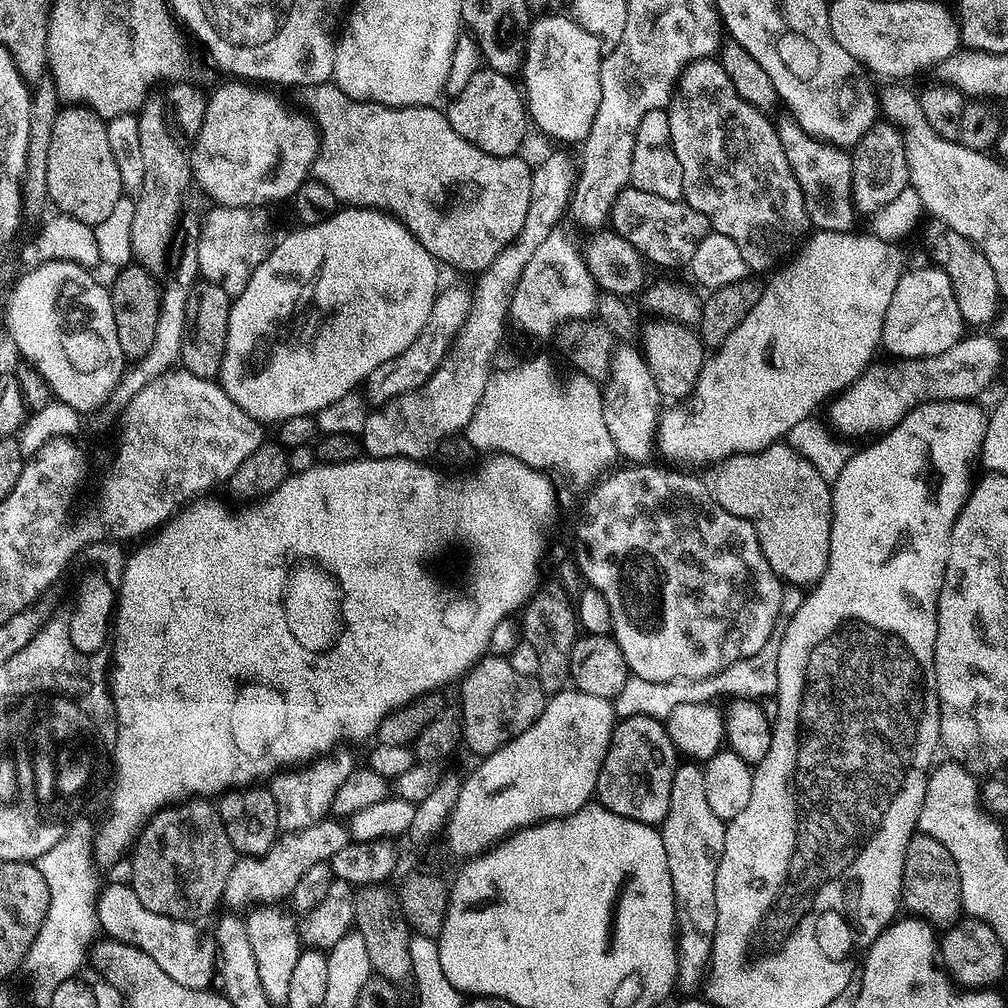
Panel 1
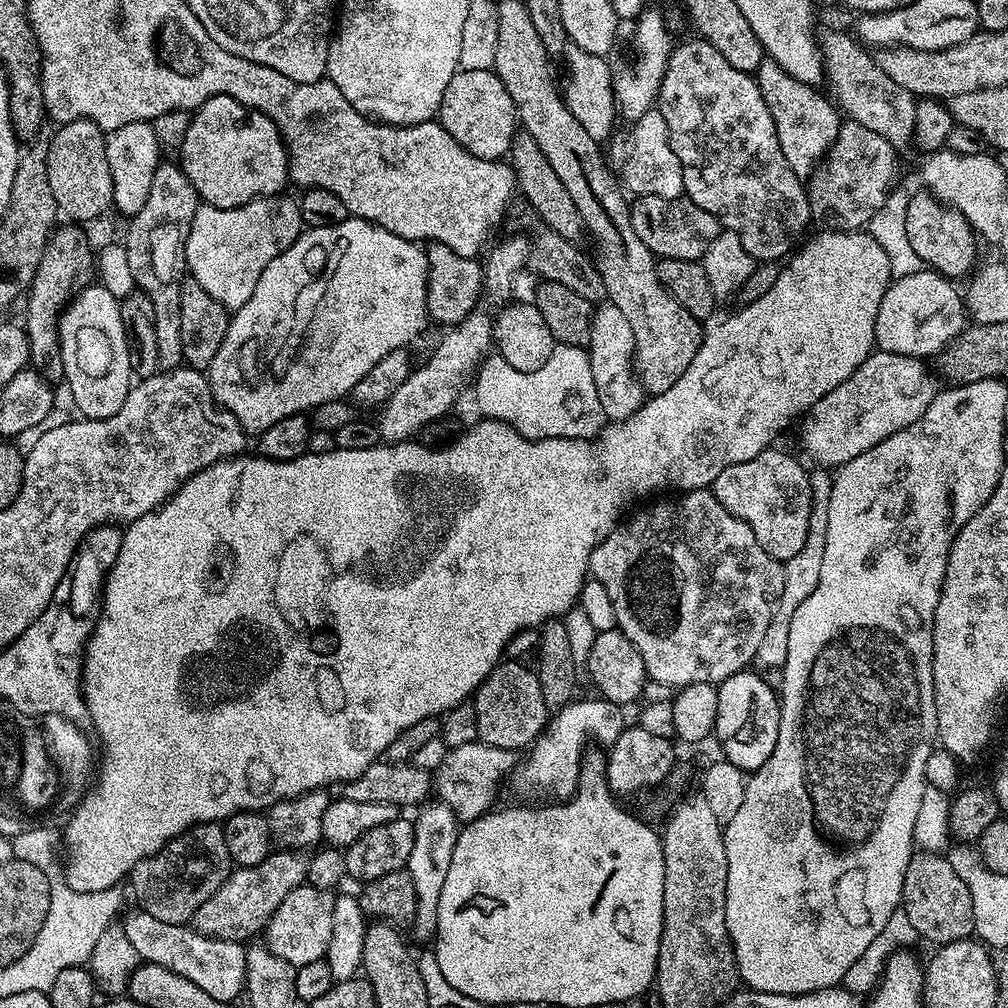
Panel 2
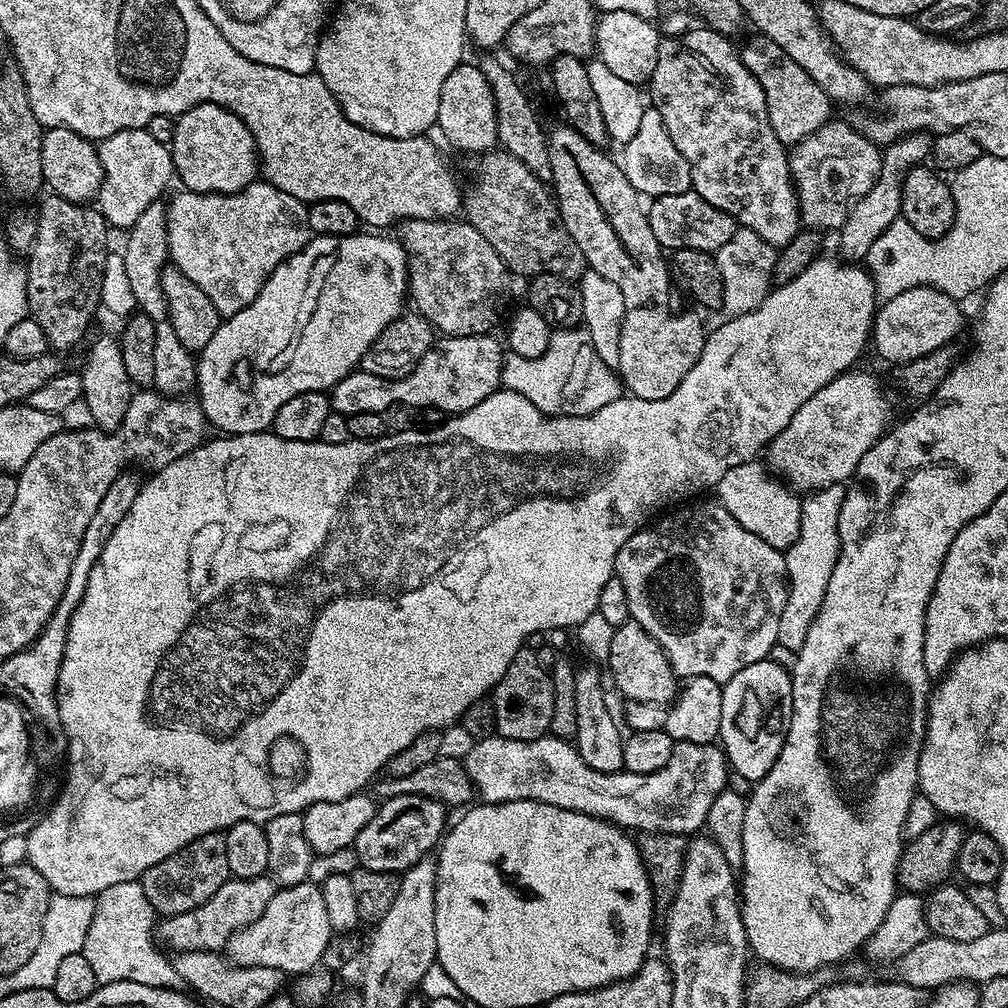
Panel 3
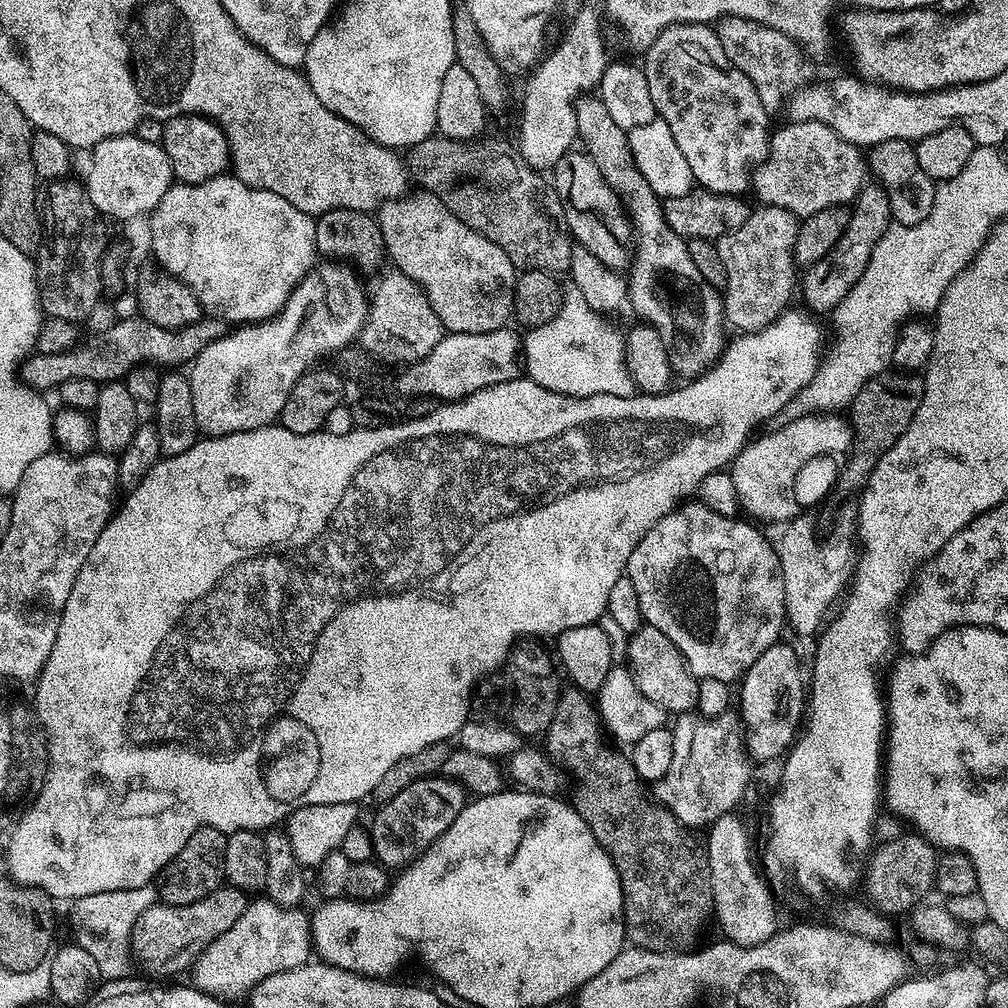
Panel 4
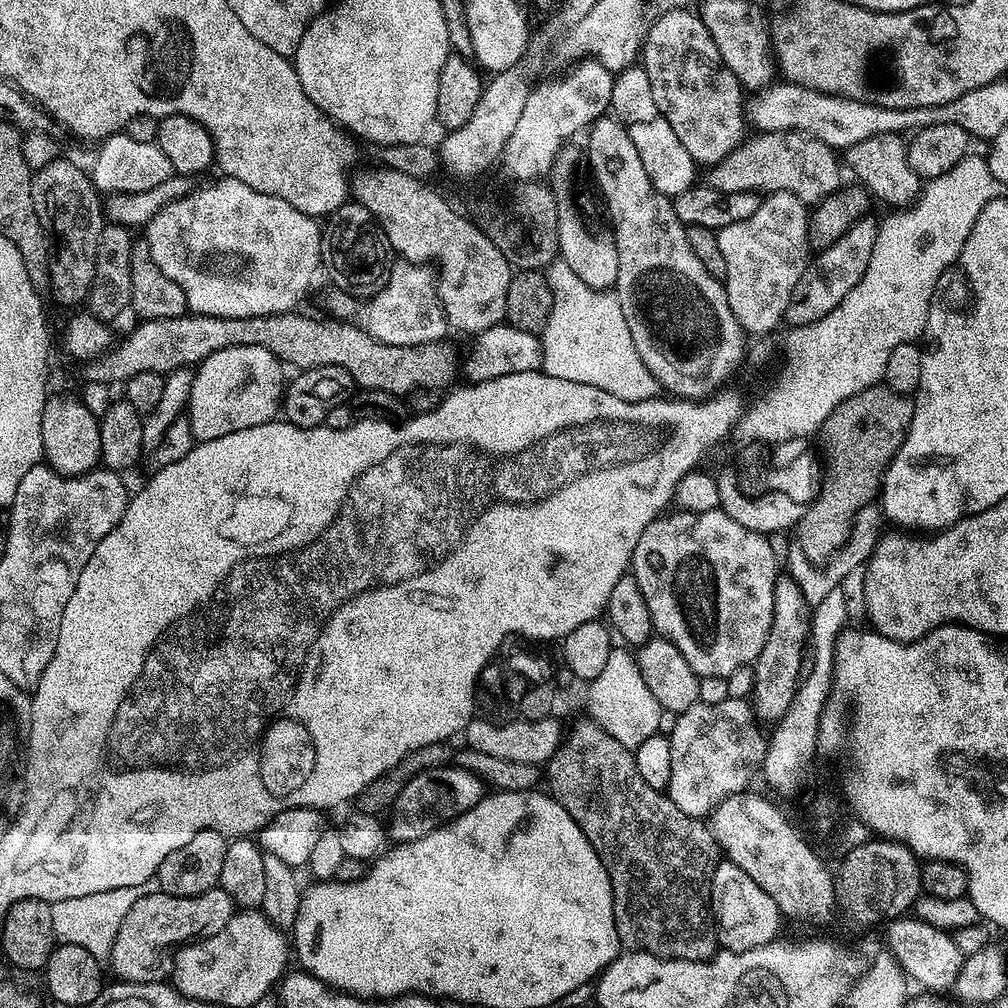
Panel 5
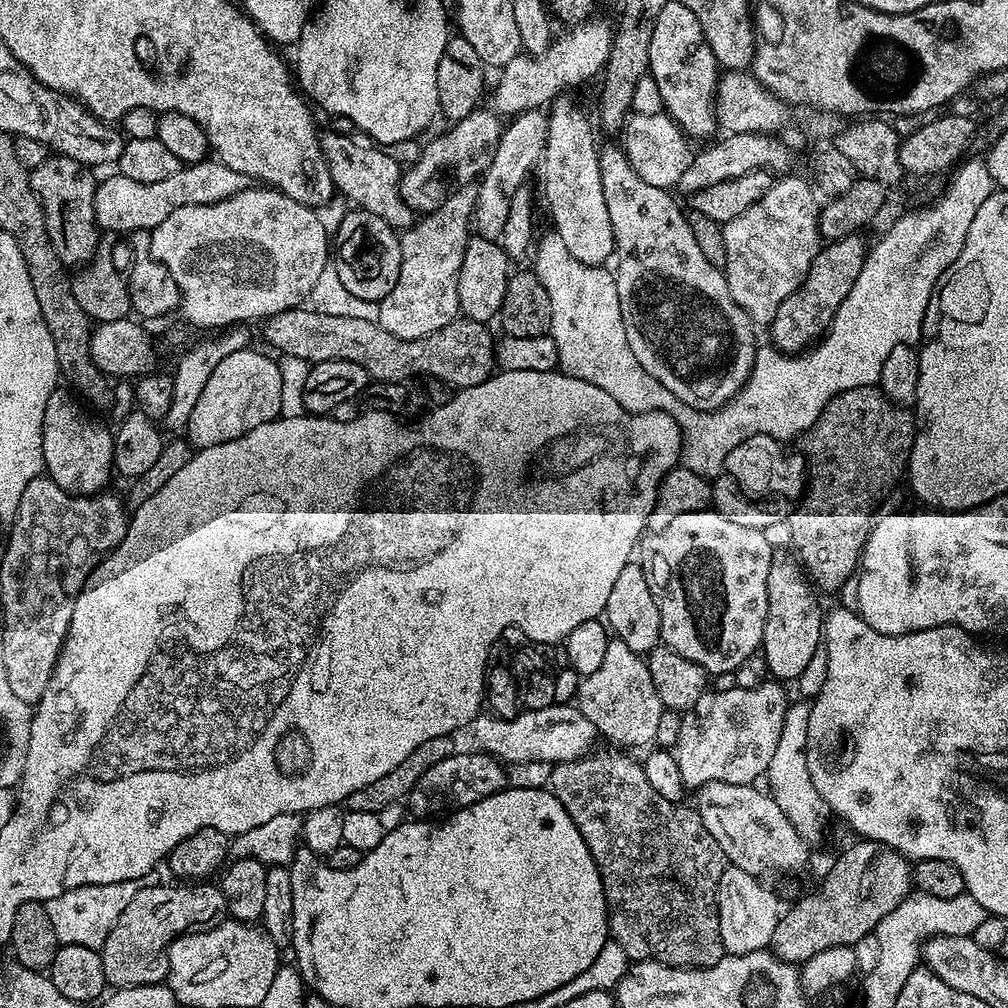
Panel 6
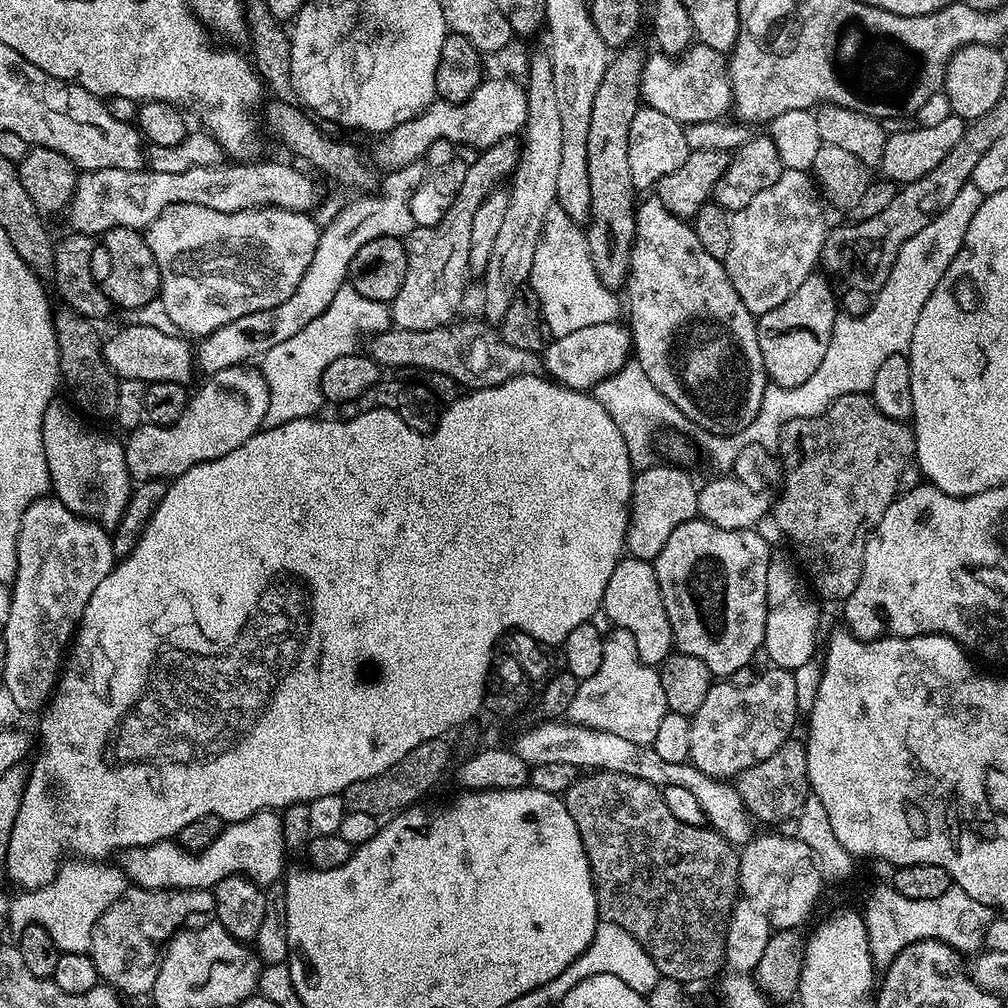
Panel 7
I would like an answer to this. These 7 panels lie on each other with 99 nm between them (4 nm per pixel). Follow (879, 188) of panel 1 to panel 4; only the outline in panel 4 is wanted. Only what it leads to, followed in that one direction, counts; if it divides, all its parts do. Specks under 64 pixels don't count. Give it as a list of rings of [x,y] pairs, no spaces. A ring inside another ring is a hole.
[[[797,120],[789,123],[771,133],[768,157],[754,174],[754,192],[756,188],[759,203],[770,208],[781,208],[797,218],[818,214],[818,210],[851,205],[866,183],[865,153],[857,145],[846,142],[846,138],[834,134],[830,126],[822,126],[822,122]]]

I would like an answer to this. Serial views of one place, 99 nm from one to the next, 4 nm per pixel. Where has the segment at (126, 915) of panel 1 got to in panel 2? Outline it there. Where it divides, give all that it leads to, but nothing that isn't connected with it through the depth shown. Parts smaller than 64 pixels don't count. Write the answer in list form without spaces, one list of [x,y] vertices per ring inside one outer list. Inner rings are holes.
[[[135,910],[122,921],[126,938],[130,938],[130,946],[140,955],[141,961],[166,966],[174,974],[182,974],[182,978],[190,978],[194,986],[206,990],[210,998],[235,1001],[236,995],[246,988],[248,971],[246,958],[248,953],[245,945],[239,940],[219,940],[203,936],[195,927],[170,922],[158,922],[143,910]]]

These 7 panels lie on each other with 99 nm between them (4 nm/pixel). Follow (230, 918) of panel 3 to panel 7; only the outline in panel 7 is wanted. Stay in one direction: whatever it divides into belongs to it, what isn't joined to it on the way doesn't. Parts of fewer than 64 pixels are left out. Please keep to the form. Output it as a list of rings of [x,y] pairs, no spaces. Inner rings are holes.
[[[129,886],[98,918],[94,926],[94,934],[90,938],[90,950],[94,966],[98,970],[101,981],[117,992],[128,996],[140,996],[151,993],[154,978],[158,978],[158,970],[162,959],[162,949],[168,941],[181,930],[201,928],[213,923],[216,919],[216,893],[207,888],[138,888]]]

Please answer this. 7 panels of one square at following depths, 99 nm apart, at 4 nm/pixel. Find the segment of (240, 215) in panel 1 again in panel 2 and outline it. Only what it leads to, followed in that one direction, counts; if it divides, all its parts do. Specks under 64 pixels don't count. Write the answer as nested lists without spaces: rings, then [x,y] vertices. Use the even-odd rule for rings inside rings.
[[[288,194],[263,196],[237,208],[201,203],[184,243],[184,263],[191,279],[196,280],[210,298],[218,298],[222,307],[235,310],[250,302],[262,270],[286,251],[305,228],[299,203]]]

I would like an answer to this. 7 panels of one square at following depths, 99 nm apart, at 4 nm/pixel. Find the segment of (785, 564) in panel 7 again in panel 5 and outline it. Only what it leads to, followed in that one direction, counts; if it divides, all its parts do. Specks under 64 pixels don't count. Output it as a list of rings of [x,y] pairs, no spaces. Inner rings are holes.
[[[787,574],[777,575],[774,590],[774,618],[772,619],[771,632],[768,635],[766,646],[759,652],[759,658],[752,666],[754,671],[754,696],[750,698],[753,711],[757,719],[761,722],[774,724],[785,716],[786,710],[789,709],[790,702],[796,693],[796,687],[801,679],[804,665],[802,658],[806,656],[806,645],[810,634],[810,606],[805,602],[804,595],[798,589],[798,584],[794,582],[791,576]]]

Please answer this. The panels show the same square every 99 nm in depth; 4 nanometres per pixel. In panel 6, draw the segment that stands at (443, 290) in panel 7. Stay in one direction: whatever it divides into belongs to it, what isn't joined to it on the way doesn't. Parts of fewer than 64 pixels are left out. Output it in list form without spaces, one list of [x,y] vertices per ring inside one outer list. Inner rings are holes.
[[[464,186],[456,191],[460,192],[446,197],[440,208],[421,220],[419,217],[400,236],[402,270],[398,274],[398,282],[394,282],[394,290],[378,302],[378,323],[381,328],[403,340],[426,338],[426,334],[442,330],[442,326],[461,315],[456,277],[460,275],[462,258],[470,239],[468,228],[470,232],[474,224],[476,188]]]

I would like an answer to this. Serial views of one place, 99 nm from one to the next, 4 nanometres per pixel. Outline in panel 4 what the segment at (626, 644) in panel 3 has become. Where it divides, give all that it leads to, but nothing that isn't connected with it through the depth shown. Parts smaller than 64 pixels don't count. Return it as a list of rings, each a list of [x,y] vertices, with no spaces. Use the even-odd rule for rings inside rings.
[[[643,623],[640,629],[628,637],[628,655],[626,667],[631,672],[638,690],[654,702],[654,706],[662,706],[666,714],[688,714],[697,707],[700,680],[688,669],[683,654],[658,630],[658,626]]]

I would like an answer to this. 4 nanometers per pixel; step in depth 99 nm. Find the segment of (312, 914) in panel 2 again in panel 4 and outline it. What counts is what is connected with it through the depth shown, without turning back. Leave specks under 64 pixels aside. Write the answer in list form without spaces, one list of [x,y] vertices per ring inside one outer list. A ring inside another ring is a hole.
[[[267,898],[249,899],[246,914],[242,914],[226,934],[218,934],[197,958],[190,972],[196,979],[193,980],[195,987],[217,998],[243,997],[258,982],[270,978],[270,974],[294,970],[309,963],[314,952],[312,921],[304,910],[300,906],[283,908]]]

